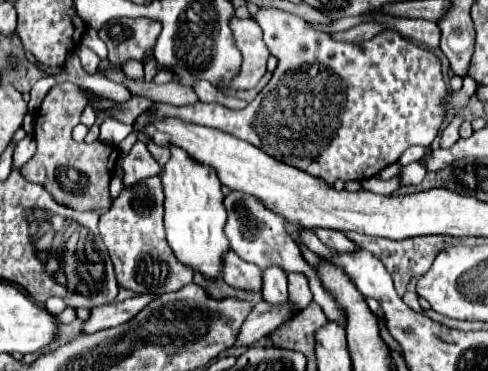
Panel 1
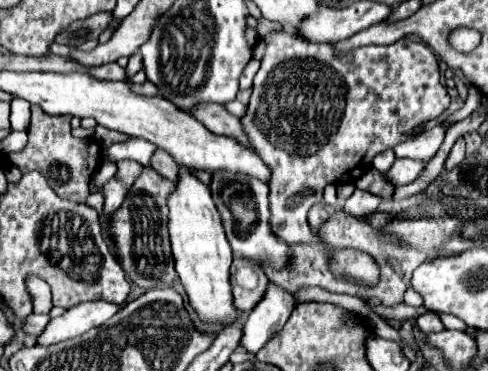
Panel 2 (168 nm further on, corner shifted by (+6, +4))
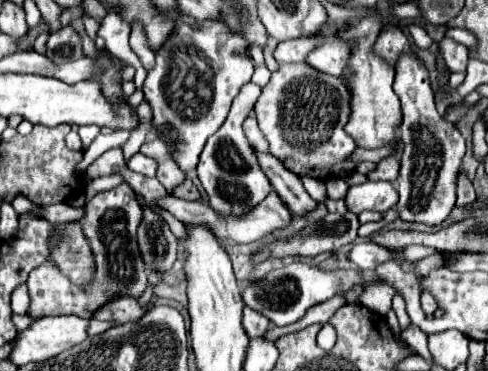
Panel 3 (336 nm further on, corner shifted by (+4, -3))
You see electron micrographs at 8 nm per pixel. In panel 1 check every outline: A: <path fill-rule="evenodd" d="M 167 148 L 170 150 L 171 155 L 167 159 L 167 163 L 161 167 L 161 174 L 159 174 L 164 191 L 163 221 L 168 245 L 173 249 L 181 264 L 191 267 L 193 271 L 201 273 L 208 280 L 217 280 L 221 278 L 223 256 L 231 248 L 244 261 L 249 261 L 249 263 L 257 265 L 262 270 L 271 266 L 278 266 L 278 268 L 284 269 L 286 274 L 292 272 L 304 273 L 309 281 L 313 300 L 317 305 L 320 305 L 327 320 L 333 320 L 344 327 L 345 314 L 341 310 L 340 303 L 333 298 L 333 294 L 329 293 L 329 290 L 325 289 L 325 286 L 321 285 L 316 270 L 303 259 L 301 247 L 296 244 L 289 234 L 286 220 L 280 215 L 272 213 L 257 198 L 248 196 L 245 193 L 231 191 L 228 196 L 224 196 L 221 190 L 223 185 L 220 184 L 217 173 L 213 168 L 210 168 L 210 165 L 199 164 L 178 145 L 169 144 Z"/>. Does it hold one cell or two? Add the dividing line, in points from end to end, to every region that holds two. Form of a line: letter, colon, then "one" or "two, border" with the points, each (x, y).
A: two, border (224, 196), (222, 203), (226, 212), (226, 219), (223, 232), (231, 247)

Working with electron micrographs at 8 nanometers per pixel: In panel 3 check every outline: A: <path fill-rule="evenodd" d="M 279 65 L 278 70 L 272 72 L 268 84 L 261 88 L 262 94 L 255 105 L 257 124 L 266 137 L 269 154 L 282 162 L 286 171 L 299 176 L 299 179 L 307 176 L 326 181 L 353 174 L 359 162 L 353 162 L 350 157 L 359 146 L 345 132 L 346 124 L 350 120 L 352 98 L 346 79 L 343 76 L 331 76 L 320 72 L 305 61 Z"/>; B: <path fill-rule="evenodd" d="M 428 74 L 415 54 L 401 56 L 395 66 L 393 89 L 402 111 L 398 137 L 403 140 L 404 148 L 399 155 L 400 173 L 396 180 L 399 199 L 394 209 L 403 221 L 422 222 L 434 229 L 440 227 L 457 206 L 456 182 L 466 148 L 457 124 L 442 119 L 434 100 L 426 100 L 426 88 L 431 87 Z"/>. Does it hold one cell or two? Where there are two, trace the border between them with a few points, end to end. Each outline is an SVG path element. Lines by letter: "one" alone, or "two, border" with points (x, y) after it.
A: one
B: one

